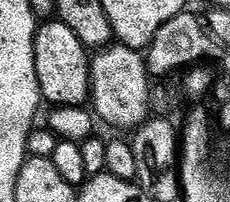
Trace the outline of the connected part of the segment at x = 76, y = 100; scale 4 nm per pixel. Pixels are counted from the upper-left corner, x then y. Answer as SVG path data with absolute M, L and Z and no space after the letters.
M44 22L39 25L34 42L34 66L40 83L40 94L50 105L62 108L78 108L89 103L92 95L92 65L89 49L70 30L59 22Z

